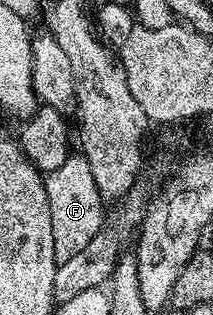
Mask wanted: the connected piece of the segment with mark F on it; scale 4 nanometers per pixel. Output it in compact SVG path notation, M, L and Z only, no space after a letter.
M78 153L69 154L63 165L47 172L45 192L48 193L49 208L52 212L53 249L56 250L56 259L61 265L80 253L80 250L84 249L92 237L103 228L104 200L96 189L86 159Z

